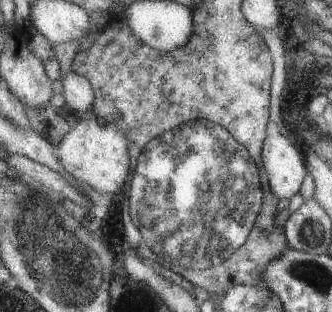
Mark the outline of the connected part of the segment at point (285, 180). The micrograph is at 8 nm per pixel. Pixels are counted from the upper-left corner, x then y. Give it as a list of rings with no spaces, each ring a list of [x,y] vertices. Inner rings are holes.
[[[284,130],[270,133],[263,148],[264,168],[271,190],[277,198],[293,198],[301,190],[301,184],[308,175],[306,159],[301,156]]]

